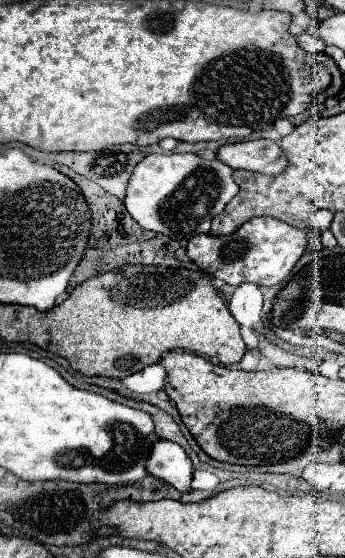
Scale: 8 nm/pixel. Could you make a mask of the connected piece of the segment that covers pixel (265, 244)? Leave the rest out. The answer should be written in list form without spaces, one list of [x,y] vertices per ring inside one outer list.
[[[252,217],[238,231],[216,237],[196,235],[188,243],[188,257],[210,277],[222,279],[228,285],[256,283],[256,285],[278,285],[290,275],[296,261],[306,251],[306,231],[296,229],[274,217]]]

